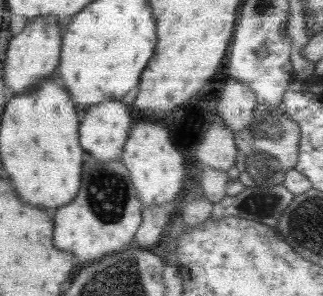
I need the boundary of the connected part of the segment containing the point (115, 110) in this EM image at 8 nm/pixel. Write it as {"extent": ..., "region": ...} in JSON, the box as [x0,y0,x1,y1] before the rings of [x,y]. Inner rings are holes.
{"extent":[79,100,135,164],"region":[[[107,100],[107,102],[92,103],[81,115],[79,125],[81,148],[91,154],[95,160],[105,164],[119,160],[135,122],[131,107],[121,100]]]}

